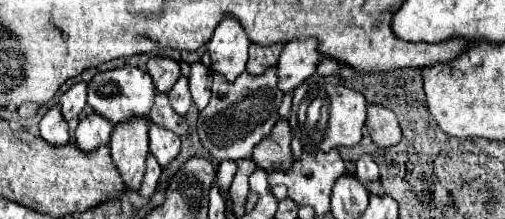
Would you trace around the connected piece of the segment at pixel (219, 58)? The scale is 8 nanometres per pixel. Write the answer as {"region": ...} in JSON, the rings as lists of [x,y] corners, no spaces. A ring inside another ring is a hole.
{"region":[[[223,16],[207,44],[207,52],[211,54],[213,62],[211,68],[233,82],[239,74],[245,72],[249,44],[251,42],[239,20],[233,16]]]}

